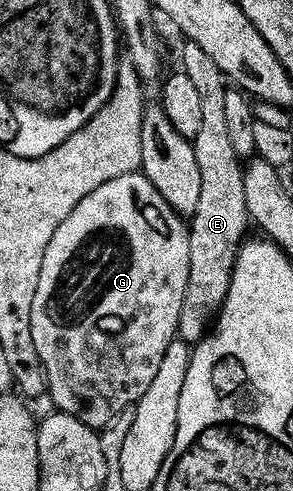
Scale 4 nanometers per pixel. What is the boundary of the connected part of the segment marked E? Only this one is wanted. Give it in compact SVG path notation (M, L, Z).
M186 42L184 46L180 66L191 77L191 81L195 81L195 86L203 97L203 126L191 140L195 149L195 161L199 161L199 205L195 205L188 220L191 257L187 289L183 293L183 309L177 326L180 338L193 345L206 334L229 295L233 266L238 250L247 238L245 226L250 226L251 220L243 193L243 163L235 149L231 149L227 117L223 115L226 76L221 74L219 65L215 65L215 61L199 45Z

